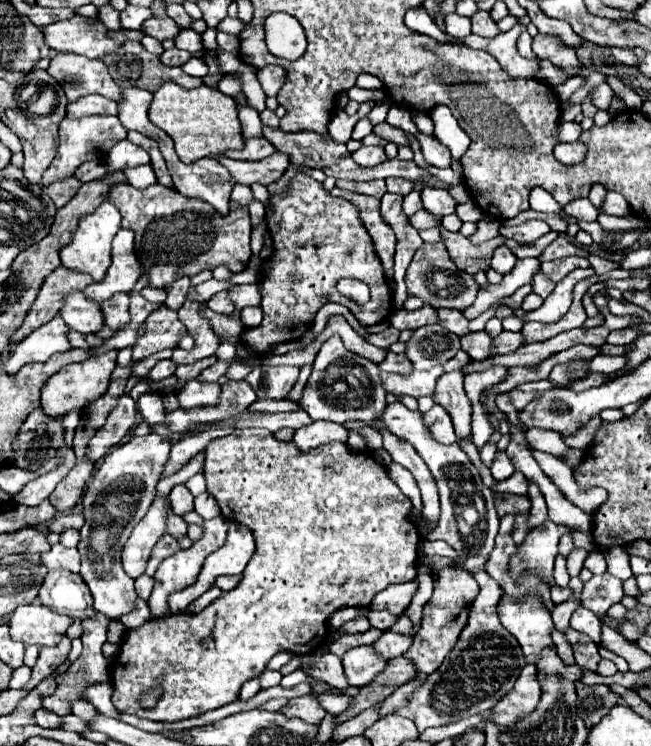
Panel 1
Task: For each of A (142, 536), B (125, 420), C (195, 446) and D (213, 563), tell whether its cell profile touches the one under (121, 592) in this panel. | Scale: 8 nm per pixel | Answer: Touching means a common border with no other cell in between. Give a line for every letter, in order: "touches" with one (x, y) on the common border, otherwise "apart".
A: touches (127, 540)
B: touches (115, 446)
C: touches (167, 461)
D: apart

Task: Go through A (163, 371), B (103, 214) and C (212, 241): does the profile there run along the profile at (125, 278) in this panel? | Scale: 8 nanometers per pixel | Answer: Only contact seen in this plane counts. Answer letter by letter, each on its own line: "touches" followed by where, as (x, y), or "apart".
A: apart
B: touches (110, 258)
C: touches (134, 248)

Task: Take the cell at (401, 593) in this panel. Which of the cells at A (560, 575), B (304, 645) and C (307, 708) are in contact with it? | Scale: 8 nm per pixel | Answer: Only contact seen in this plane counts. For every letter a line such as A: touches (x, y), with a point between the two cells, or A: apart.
A: apart
B: touches (389, 586)
C: apart

